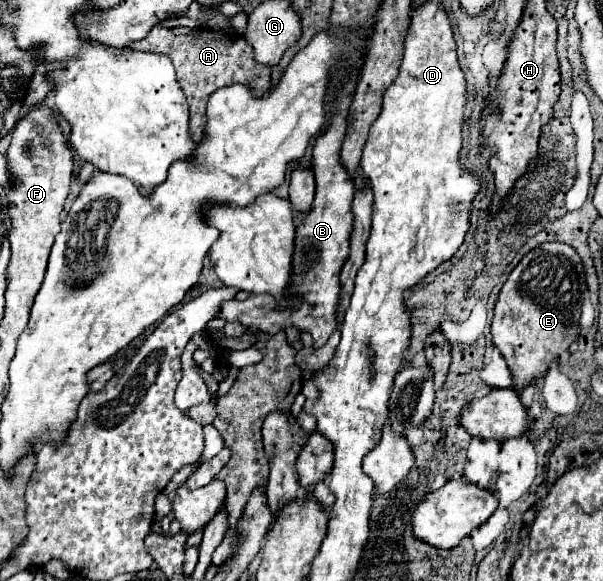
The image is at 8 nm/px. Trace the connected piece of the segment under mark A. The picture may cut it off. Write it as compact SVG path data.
M154 27L148 33L148 37L132 43L130 49L162 53L172 59L174 69L178 73L178 83L184 89L188 105L190 105L192 141L200 141L200 137L202 137L200 129L204 127L206 101L212 91L226 87L230 83L246 83L258 95L262 95L270 87L270 65L256 63L254 55L252 55L252 47L238 33L226 35L224 31L212 31L212 29L208 31L208 29L188 29L188 27L176 27L176 29Z

